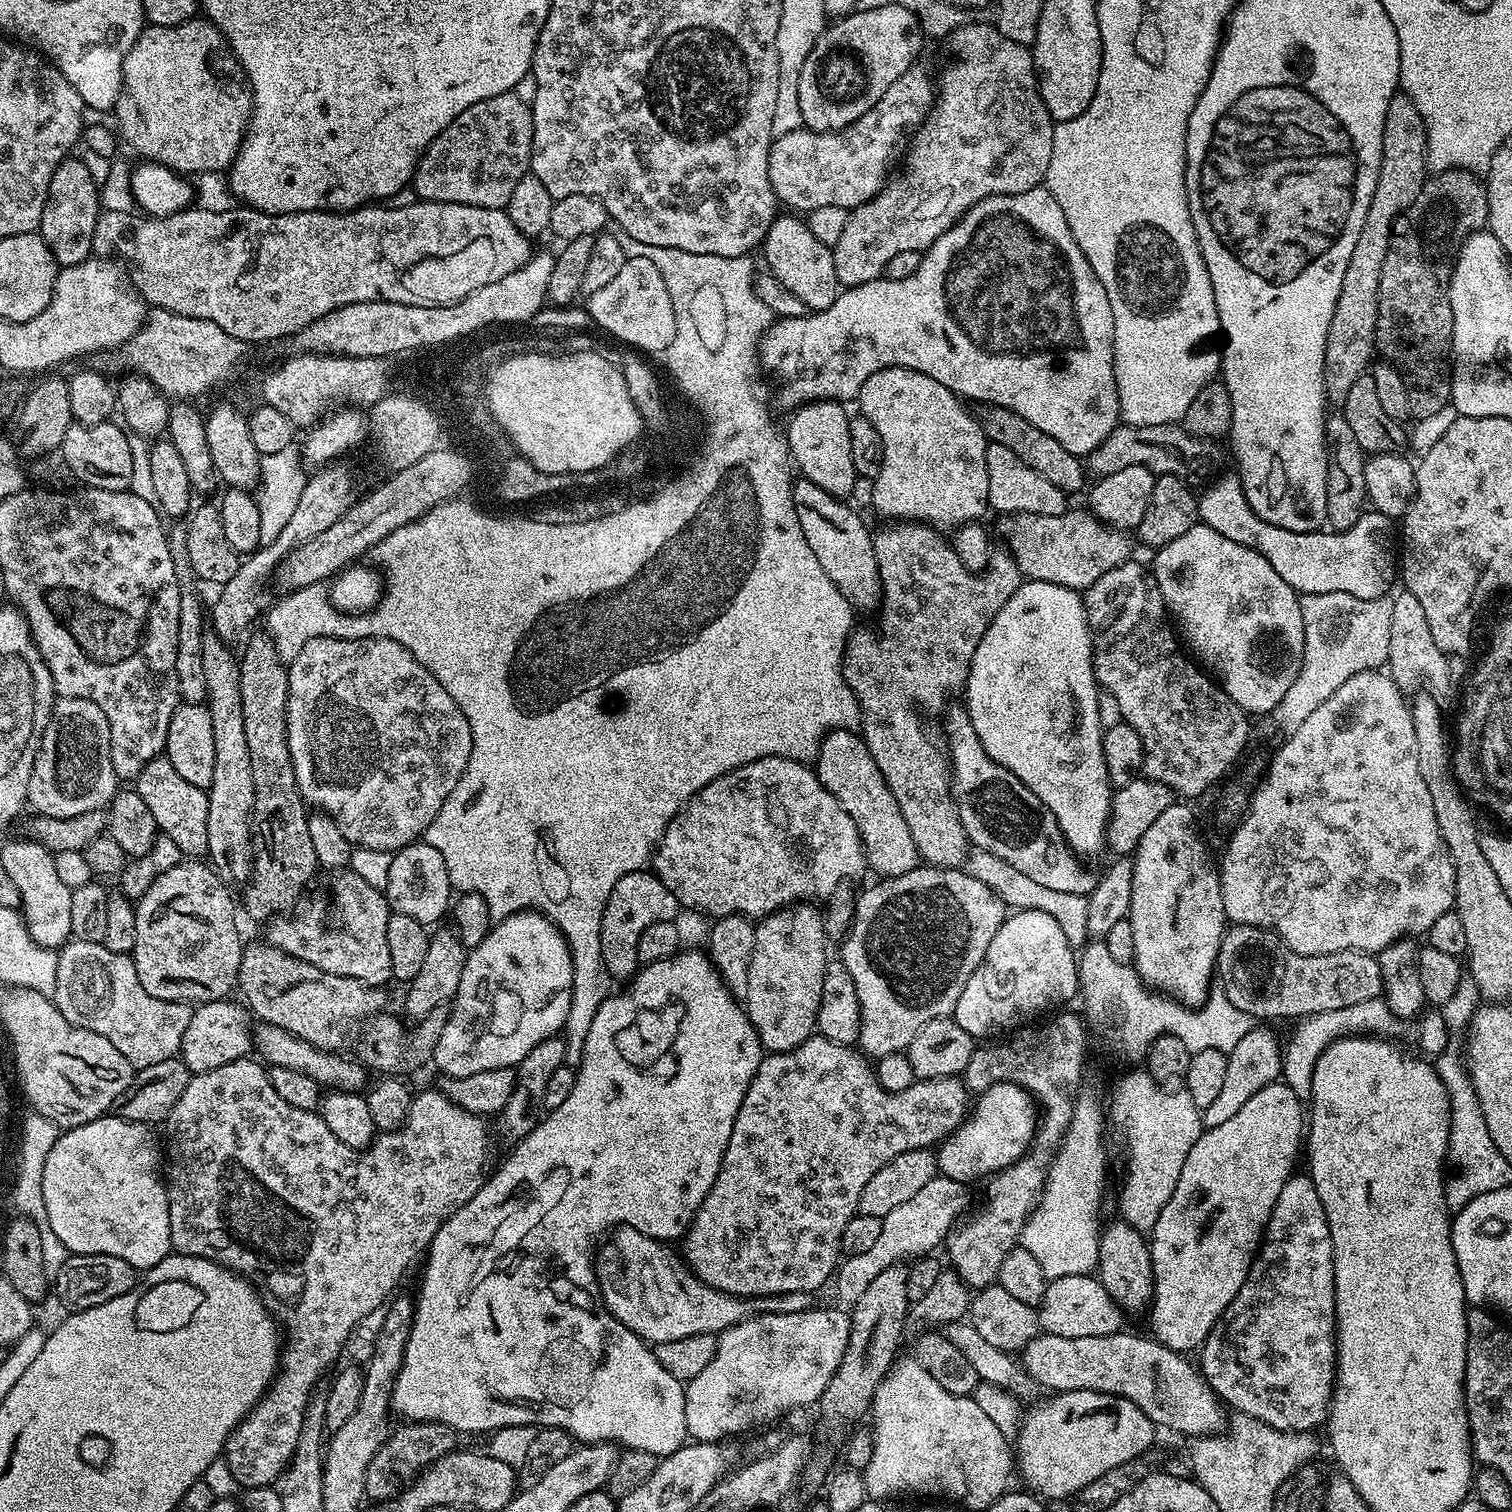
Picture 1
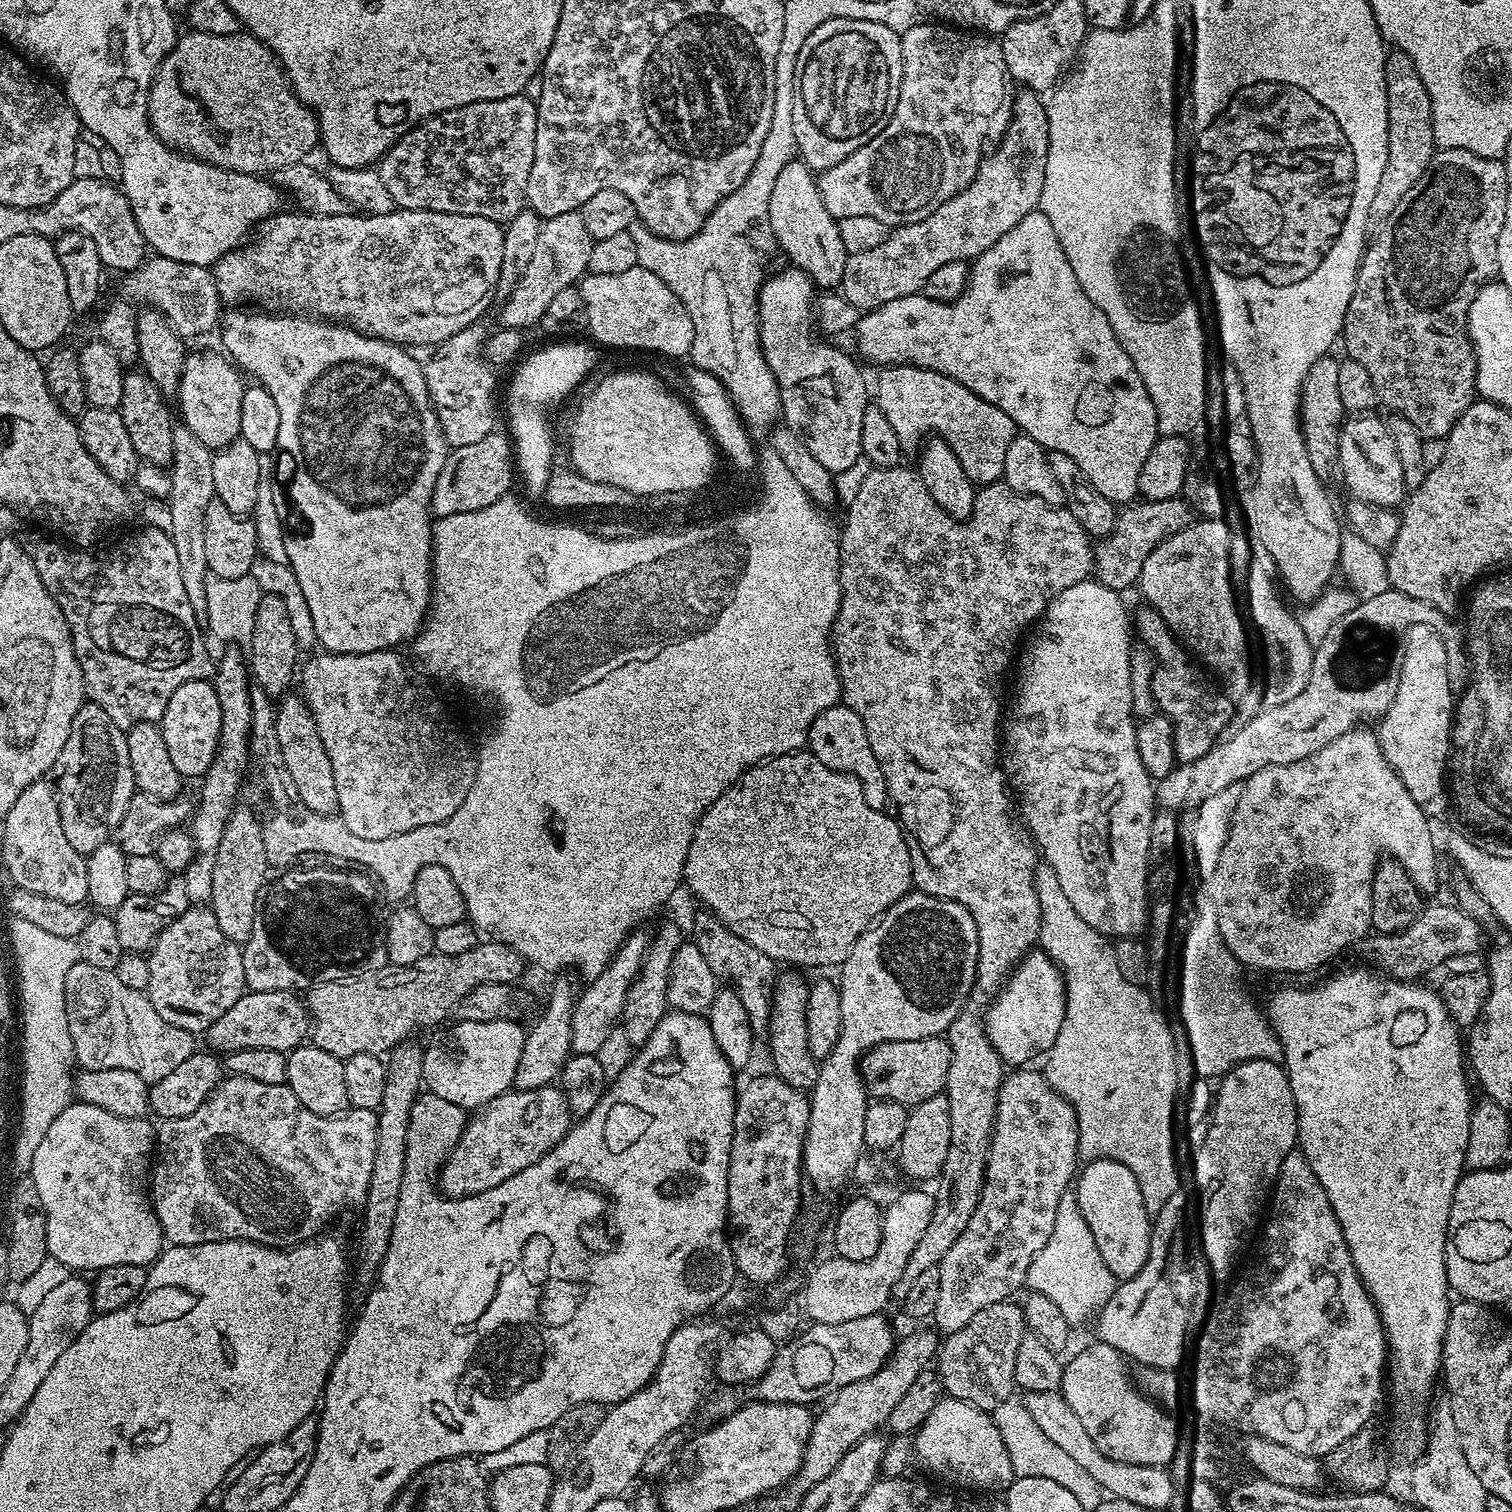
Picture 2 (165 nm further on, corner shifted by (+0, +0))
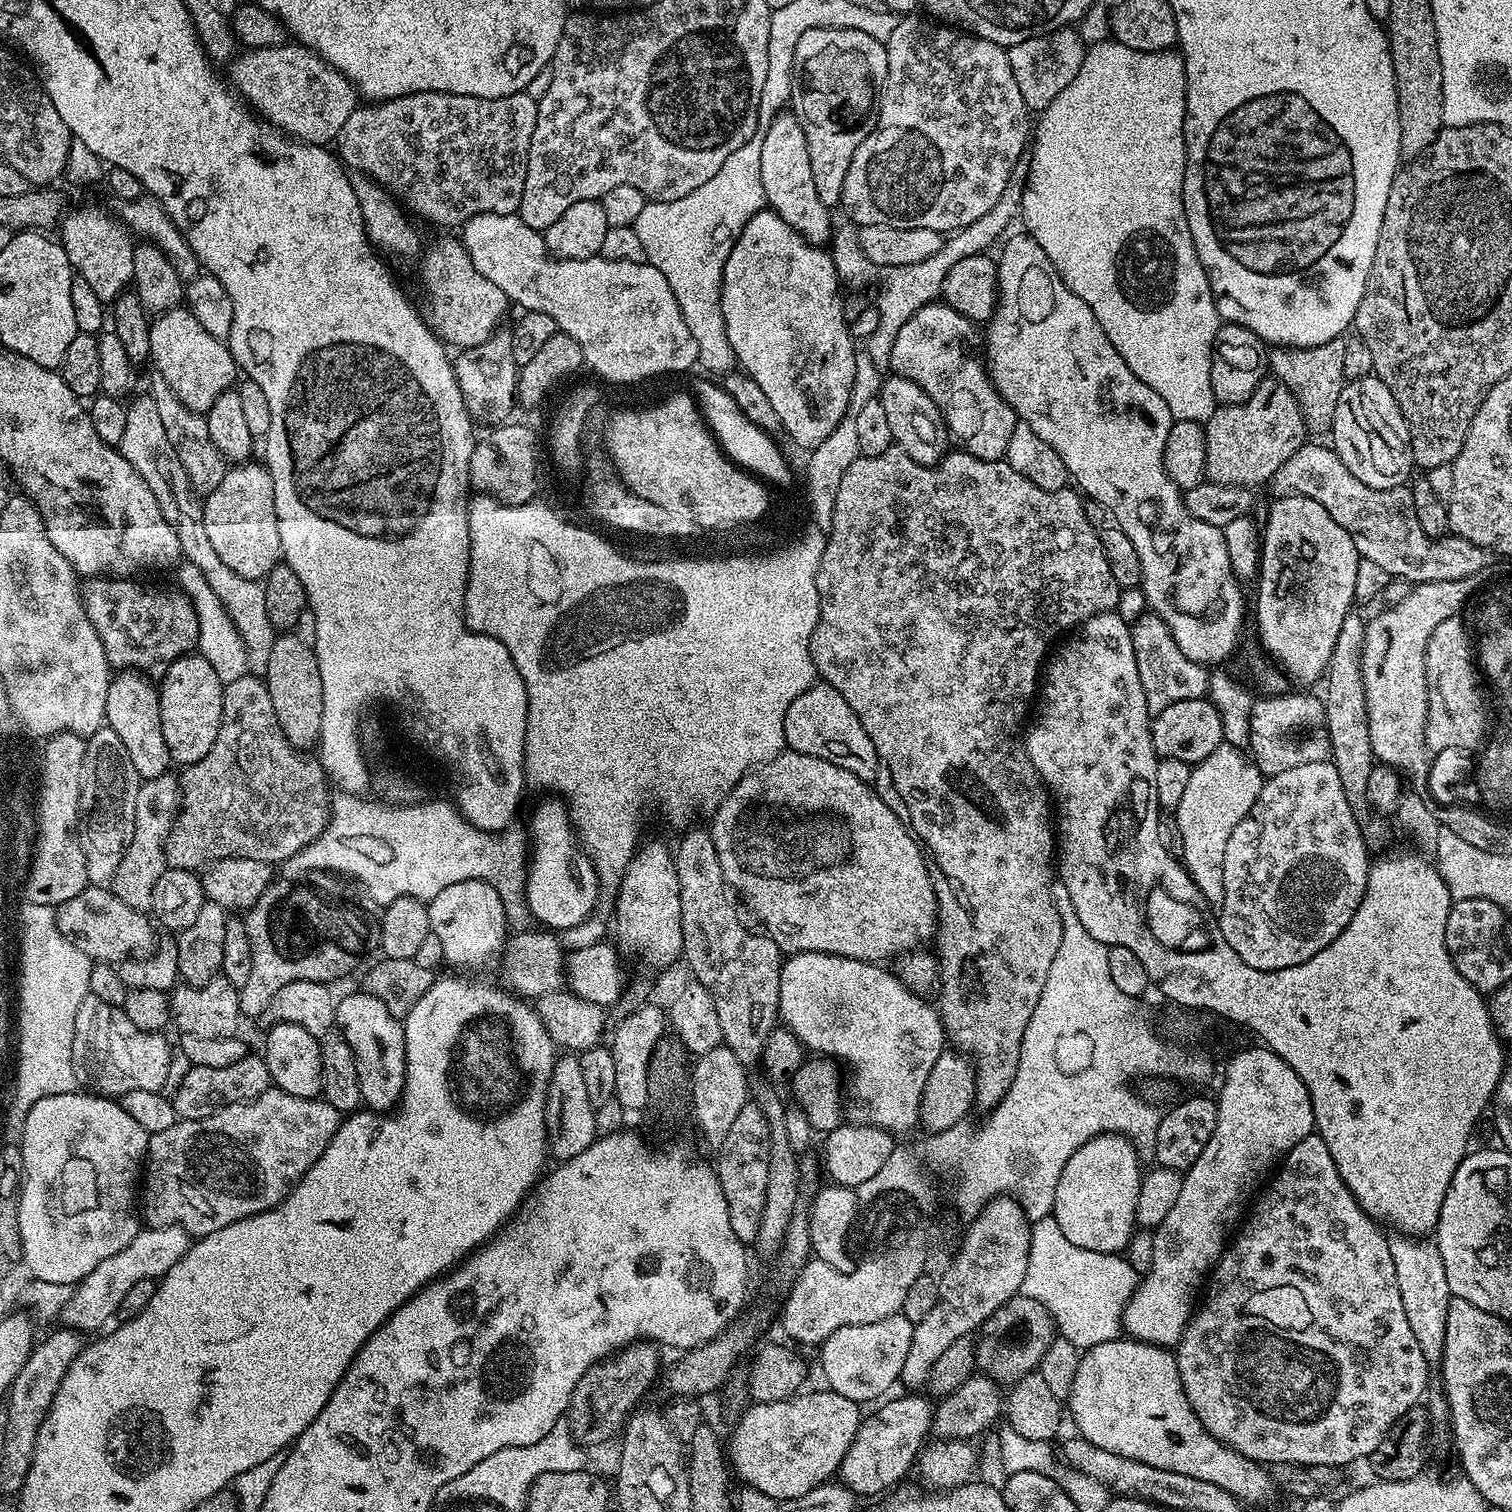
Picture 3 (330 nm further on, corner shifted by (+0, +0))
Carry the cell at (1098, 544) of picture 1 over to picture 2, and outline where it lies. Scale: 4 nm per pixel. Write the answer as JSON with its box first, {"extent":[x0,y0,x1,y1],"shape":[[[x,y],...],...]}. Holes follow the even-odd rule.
{"extent":[1092,500,1194,590],"shape":[[[1144,500],[1121,507],[1110,527],[1095,541],[1092,548],[1092,570],[1100,583],[1125,590],[1140,579],[1140,570],[1153,549],[1194,522],[1194,509],[1187,500]]]}

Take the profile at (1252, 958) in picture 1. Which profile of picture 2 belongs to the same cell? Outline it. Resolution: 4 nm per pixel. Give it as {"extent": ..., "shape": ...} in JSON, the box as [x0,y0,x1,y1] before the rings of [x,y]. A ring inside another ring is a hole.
{"extent":[1363,903,1484,981],"shape":[[[1425,903],[1422,914],[1404,932],[1395,932],[1392,936],[1372,934],[1363,941],[1364,952],[1371,963],[1386,976],[1393,976],[1396,980],[1419,981],[1420,976],[1432,972],[1436,967],[1447,965],[1450,958],[1458,954],[1477,954],[1484,944],[1484,927],[1464,911],[1459,904]]]}

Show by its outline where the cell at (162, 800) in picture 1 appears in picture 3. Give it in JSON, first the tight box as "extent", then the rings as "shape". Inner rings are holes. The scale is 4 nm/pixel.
{"extent":[104,670,172,781],"shape":[[[120,670],[108,681],[104,719],[107,727],[122,738],[122,746],[126,746],[126,754],[130,754],[130,762],[134,762],[134,770],[141,781],[165,775],[172,764],[166,750],[166,738],[162,738],[160,698],[157,685],[142,672]]]}

